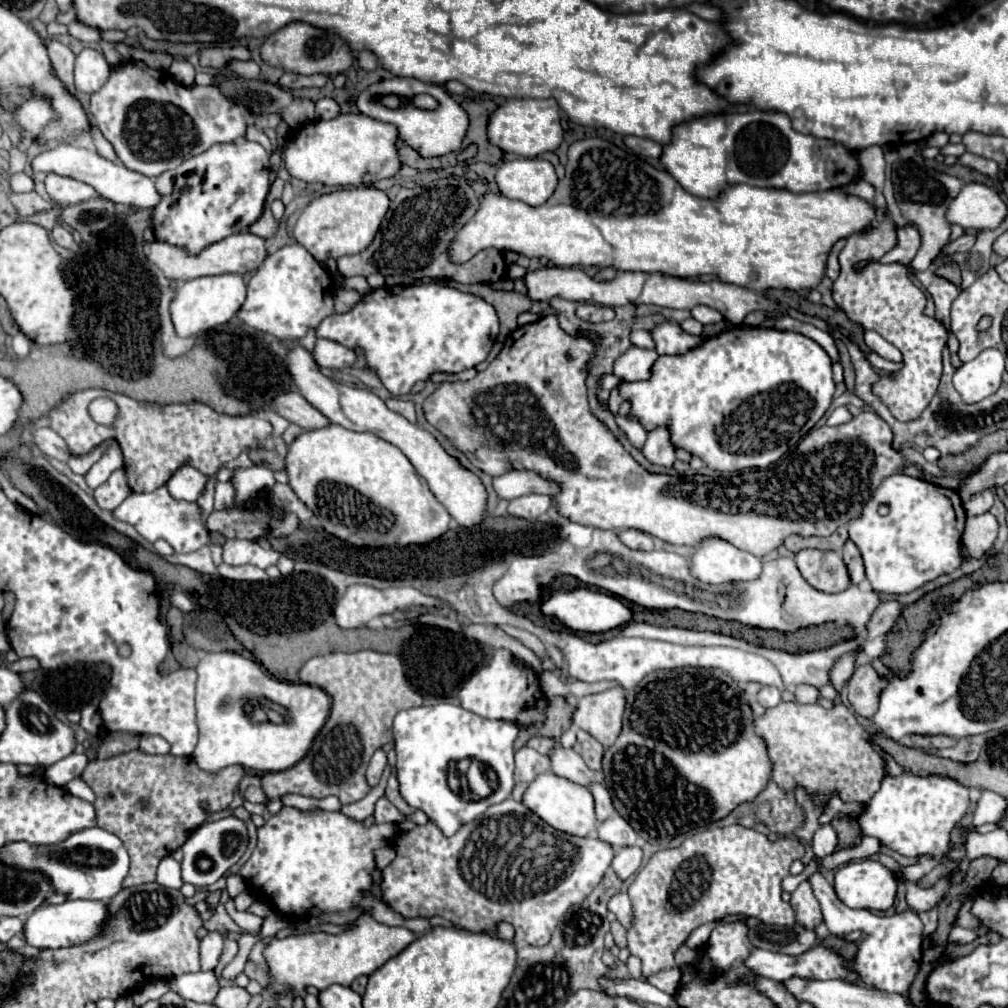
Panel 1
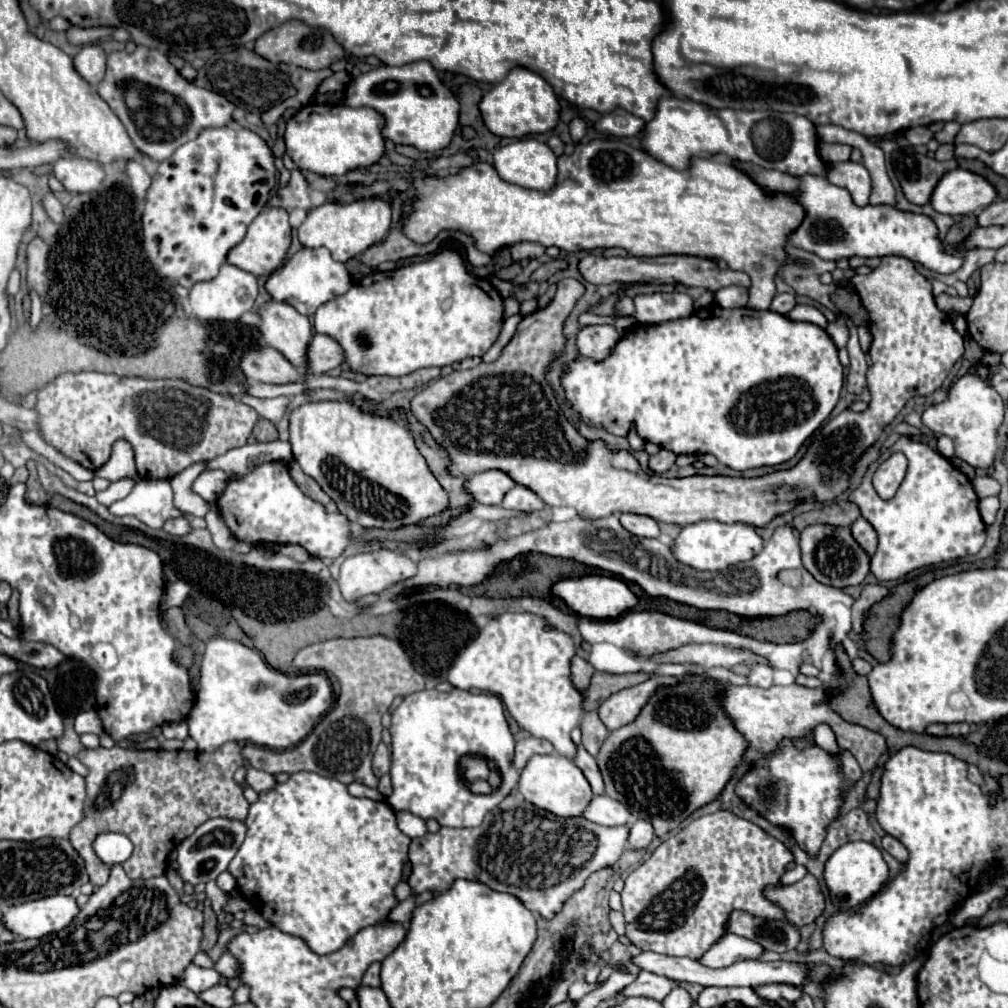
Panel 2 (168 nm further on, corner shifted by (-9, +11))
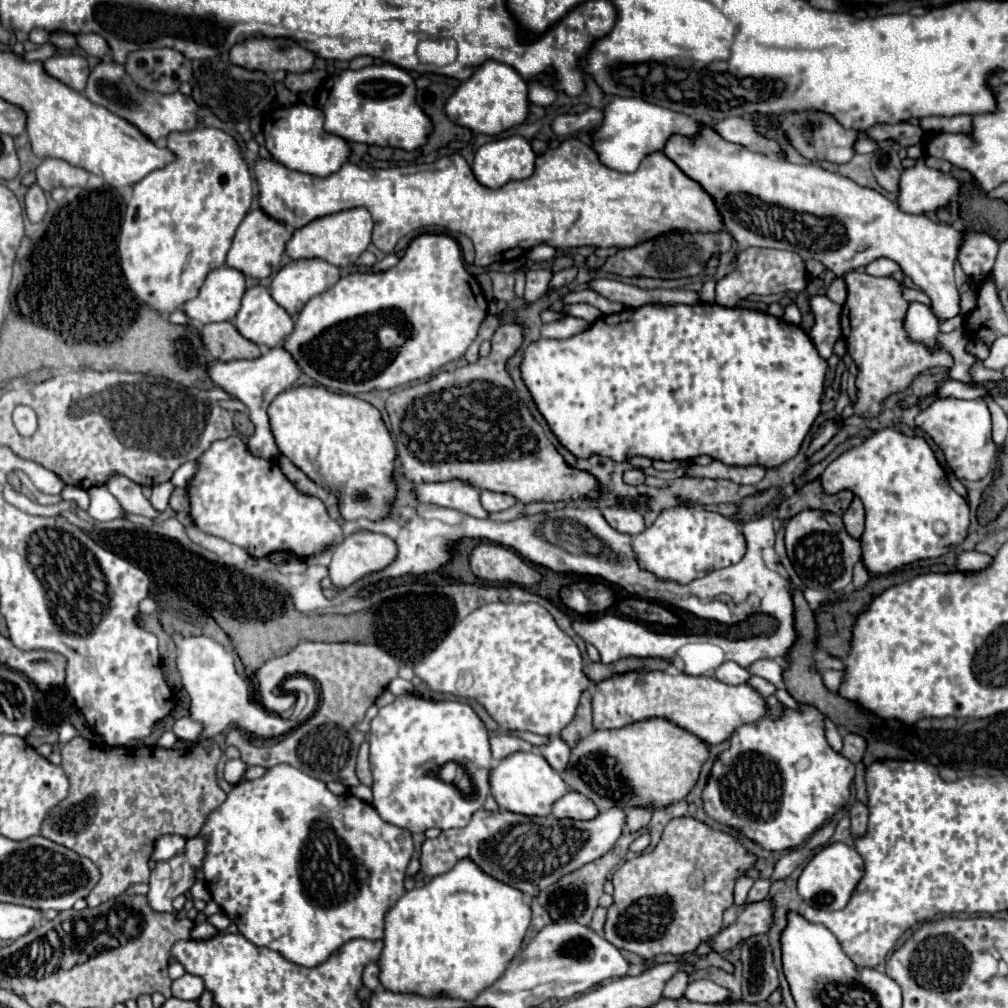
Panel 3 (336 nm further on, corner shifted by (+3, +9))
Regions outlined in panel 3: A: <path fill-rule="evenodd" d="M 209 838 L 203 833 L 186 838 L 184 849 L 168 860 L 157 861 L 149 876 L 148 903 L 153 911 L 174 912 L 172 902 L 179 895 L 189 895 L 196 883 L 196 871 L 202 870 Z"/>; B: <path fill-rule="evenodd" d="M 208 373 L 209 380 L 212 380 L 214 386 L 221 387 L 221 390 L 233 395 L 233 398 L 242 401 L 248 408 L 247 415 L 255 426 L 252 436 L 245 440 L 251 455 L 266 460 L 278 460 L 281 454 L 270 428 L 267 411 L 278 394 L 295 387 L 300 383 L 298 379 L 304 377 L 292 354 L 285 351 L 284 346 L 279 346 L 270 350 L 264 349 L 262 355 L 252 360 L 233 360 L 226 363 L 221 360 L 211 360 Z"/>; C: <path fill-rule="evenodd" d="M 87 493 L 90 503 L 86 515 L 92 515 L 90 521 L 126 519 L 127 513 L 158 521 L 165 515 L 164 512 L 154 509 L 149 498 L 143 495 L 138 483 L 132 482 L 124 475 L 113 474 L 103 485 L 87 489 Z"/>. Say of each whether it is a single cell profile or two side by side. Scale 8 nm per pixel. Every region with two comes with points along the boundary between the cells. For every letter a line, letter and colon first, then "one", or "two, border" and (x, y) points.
A: one
B: one
C: two, border (103, 483), (105, 488), (127, 512)

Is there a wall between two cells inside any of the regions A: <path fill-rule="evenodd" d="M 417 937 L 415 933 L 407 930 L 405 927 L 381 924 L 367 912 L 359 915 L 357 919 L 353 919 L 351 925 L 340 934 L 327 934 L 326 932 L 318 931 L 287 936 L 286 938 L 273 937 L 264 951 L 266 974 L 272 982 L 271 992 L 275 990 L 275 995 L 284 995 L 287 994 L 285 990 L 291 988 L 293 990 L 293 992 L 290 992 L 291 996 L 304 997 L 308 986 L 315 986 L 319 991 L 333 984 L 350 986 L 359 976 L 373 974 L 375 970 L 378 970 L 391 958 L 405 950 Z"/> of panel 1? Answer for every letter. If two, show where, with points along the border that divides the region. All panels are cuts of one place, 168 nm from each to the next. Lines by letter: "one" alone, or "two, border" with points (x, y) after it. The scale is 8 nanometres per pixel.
A: one

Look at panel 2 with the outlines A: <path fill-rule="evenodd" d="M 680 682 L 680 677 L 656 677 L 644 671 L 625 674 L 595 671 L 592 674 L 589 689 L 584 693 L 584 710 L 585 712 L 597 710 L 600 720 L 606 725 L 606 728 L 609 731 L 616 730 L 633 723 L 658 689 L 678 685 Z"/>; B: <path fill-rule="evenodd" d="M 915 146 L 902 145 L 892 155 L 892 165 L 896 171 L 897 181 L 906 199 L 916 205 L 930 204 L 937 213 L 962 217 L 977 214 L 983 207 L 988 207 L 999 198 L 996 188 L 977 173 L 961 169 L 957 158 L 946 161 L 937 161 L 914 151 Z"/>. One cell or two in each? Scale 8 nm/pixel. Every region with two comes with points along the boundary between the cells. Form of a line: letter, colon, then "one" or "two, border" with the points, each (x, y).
A: two, border (653, 676), (638, 684), (622, 688), (610, 694), (597, 707), (597, 710)
B: two, border (958, 167), (949, 169), (935, 183), (928, 197), (929, 203)

